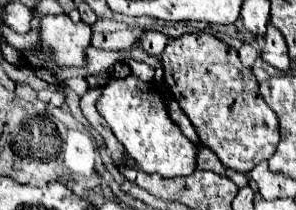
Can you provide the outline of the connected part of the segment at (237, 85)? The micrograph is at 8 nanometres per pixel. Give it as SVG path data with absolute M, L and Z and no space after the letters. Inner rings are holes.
M189 33L171 39L161 55L165 83L181 109L191 119L203 145L207 145L225 167L249 173L259 161L275 153L279 141L279 119L259 93L251 69L243 67L237 51L209 33Z

